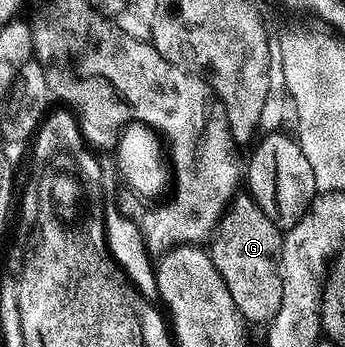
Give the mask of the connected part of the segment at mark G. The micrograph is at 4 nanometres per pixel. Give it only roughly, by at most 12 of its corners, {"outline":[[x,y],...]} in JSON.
{"outline":[[235,197],[210,255],[249,325],[282,306],[284,232]]}

